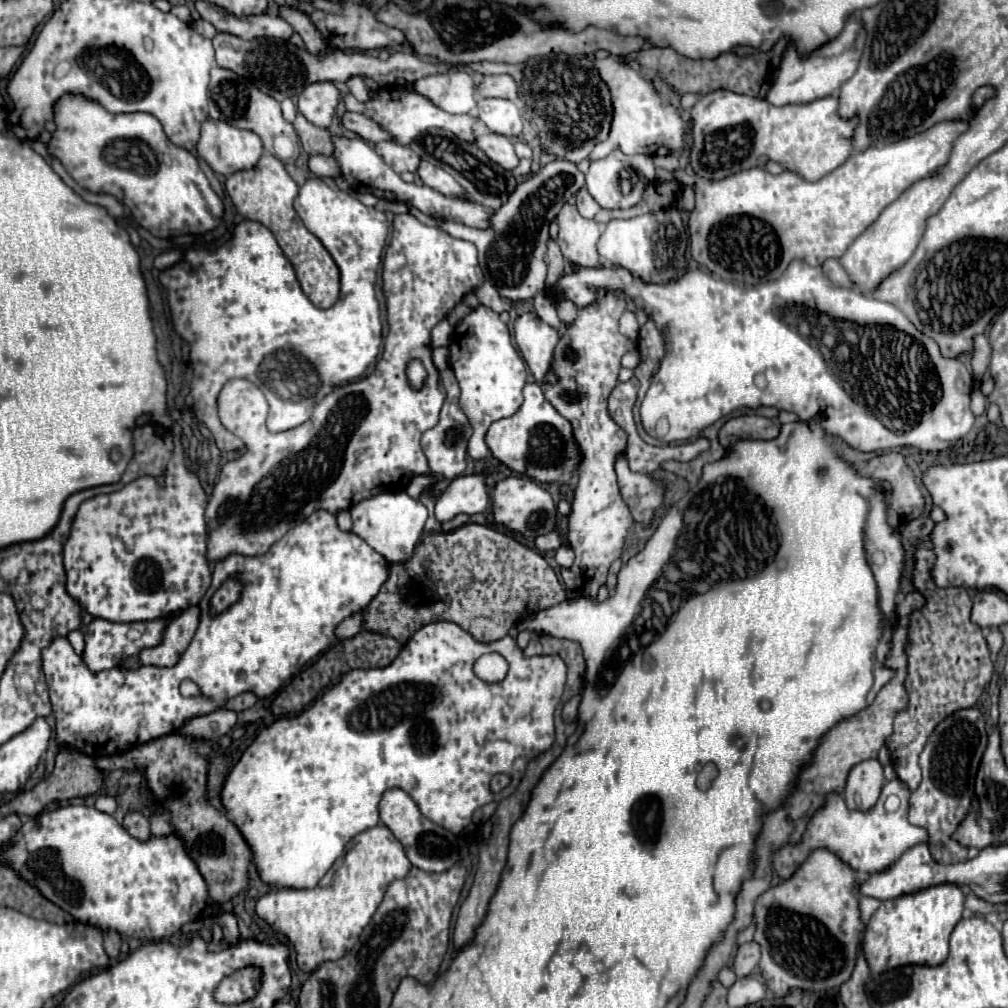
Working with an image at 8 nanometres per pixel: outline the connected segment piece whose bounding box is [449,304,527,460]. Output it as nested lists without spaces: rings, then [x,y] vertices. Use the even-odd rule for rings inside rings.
[[[477,306],[475,310],[471,310],[463,320],[461,324],[455,328],[453,332],[453,338],[451,338],[451,344],[449,344],[449,364],[451,364],[451,370],[455,372],[457,376],[457,382],[459,382],[459,388],[461,388],[461,396],[459,396],[459,406],[463,408],[465,416],[469,418],[471,422],[471,428],[473,428],[473,436],[469,440],[469,446],[467,446],[467,454],[473,458],[473,460],[481,460],[489,454],[487,446],[485,446],[485,432],[487,428],[495,422],[495,420],[501,420],[501,418],[509,418],[513,416],[521,404],[523,404],[523,386],[527,382],[527,368],[525,368],[525,362],[523,358],[519,356],[517,348],[513,346],[511,342],[511,334],[509,334],[509,328],[507,324],[501,320],[501,316],[497,312],[493,312],[491,308],[487,306]]]

